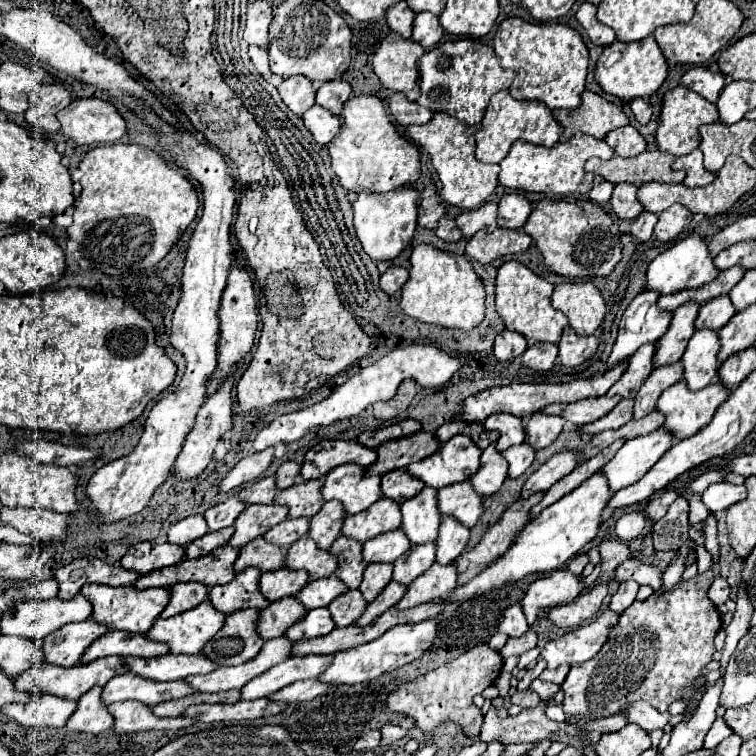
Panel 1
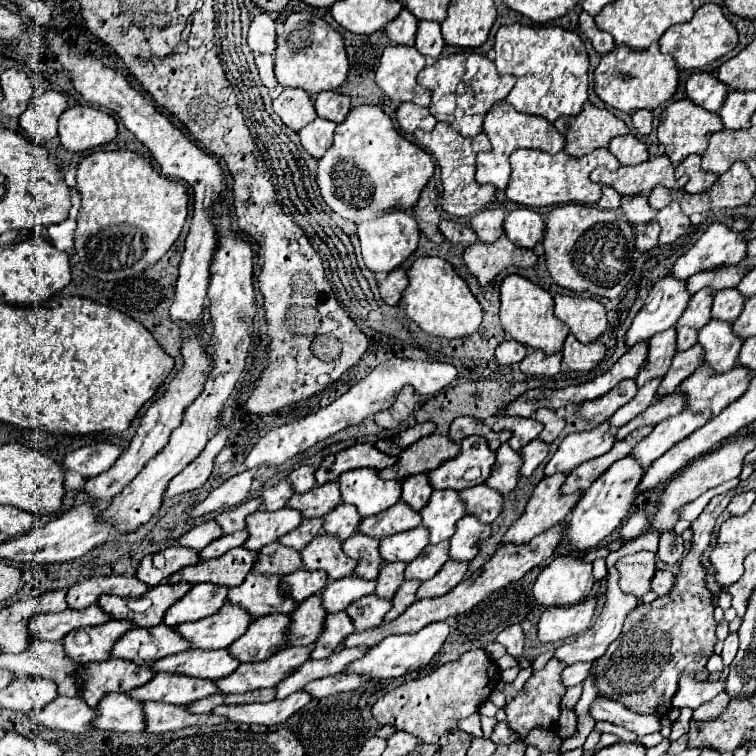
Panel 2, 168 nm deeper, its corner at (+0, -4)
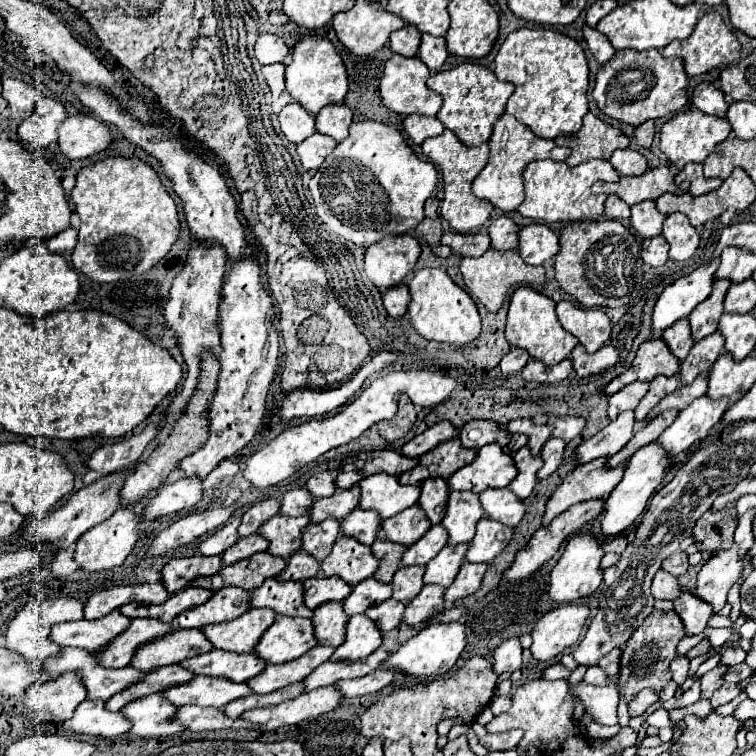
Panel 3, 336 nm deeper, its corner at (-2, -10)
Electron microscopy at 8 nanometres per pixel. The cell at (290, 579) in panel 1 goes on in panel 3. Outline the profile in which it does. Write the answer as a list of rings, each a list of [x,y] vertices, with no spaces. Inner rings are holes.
[[[312,577],[304,581],[304,603],[312,609],[328,601],[342,601],[350,595],[352,587],[346,585],[340,577]]]

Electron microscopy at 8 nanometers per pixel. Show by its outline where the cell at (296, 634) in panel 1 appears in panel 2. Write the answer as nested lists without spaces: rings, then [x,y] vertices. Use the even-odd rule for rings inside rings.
[[[344,611],[336,615],[328,613],[322,633],[318,635],[318,641],[314,641],[314,651],[310,653],[310,659],[324,659],[332,655],[350,633],[354,633],[354,625]]]

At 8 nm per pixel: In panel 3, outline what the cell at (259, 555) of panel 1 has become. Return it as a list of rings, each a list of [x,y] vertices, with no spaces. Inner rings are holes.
[[[298,551],[296,555],[288,557],[288,567],[276,579],[278,581],[304,581],[316,577],[320,571],[320,561],[308,555],[306,551]]]

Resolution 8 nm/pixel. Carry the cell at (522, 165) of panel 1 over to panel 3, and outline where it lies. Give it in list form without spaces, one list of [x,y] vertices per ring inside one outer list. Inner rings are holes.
[[[588,159],[578,167],[568,167],[566,163],[556,163],[556,161],[532,161],[524,169],[526,199],[518,207],[518,213],[522,217],[530,217],[542,223],[586,221],[586,219],[600,217],[604,213],[606,195],[594,195],[590,191],[596,181],[612,183],[612,181],[620,181],[620,175],[606,159],[592,159],[592,161]]]

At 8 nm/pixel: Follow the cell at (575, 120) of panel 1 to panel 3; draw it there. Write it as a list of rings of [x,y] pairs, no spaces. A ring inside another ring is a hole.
[[[588,113],[584,117],[584,125],[582,125],[582,129],[578,133],[574,133],[574,135],[558,135],[554,139],[554,143],[572,149],[566,163],[570,167],[576,167],[582,161],[594,159],[594,157],[610,159],[612,151],[628,147],[628,137],[620,129],[610,127],[602,119]]]

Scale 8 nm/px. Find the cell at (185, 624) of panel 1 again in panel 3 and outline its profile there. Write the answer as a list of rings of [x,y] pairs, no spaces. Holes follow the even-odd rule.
[[[250,609],[228,623],[210,625],[204,627],[202,631],[216,649],[234,651],[234,653],[252,653],[264,631],[274,621],[276,621],[276,611]]]

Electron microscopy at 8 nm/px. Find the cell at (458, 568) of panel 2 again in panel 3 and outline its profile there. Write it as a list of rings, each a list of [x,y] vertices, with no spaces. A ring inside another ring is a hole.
[[[464,561],[456,581],[448,587],[446,591],[446,607],[452,607],[456,601],[472,595],[474,591],[478,591],[478,587],[482,585],[482,577],[486,573],[488,565],[486,563],[468,563]]]

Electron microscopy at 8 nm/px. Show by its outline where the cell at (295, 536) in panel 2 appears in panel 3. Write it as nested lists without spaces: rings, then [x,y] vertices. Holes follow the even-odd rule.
[[[326,519],[318,525],[310,523],[304,531],[302,549],[306,553],[310,553],[312,557],[324,561],[330,555],[332,545],[338,539],[338,535],[340,535],[340,521],[336,521],[336,519]]]

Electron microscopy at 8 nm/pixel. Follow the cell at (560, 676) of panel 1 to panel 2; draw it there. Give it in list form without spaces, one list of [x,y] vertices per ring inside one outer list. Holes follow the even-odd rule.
[[[576,663],[576,665],[570,665],[562,671],[562,685],[564,687],[572,687],[572,685],[578,685],[582,683],[590,673],[590,663]]]

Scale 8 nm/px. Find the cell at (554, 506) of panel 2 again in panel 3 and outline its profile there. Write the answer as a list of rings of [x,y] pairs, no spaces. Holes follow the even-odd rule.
[[[594,459],[590,463],[578,465],[550,497],[542,525],[548,525],[556,515],[576,503],[608,497],[612,493],[612,487],[620,483],[620,475],[624,475],[624,463],[614,469],[606,467],[606,463],[608,459]]]

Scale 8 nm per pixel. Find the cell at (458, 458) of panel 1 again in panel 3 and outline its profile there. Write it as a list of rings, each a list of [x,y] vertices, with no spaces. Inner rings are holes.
[[[484,445],[470,465],[458,469],[448,479],[448,487],[450,491],[482,493],[490,487],[508,487],[516,475],[514,459],[506,455],[500,445]]]

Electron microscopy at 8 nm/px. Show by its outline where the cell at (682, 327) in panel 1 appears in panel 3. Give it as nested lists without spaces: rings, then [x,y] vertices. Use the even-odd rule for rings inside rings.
[[[718,279],[714,283],[714,289],[706,301],[702,301],[692,313],[690,313],[690,325],[692,325],[692,337],[694,341],[704,339],[706,335],[714,333],[718,329],[718,319],[724,313],[724,297],[728,287],[732,285],[730,279]]]

